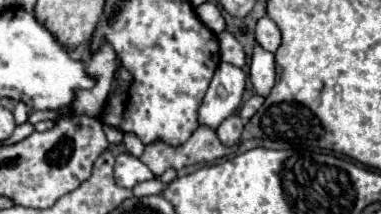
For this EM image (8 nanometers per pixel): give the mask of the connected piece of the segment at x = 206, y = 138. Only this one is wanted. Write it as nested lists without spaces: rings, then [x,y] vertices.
[[[199,127],[193,131],[189,141],[179,147],[165,145],[163,141],[149,143],[141,155],[141,161],[155,173],[155,177],[161,177],[169,167],[183,169],[195,163],[211,163],[225,153],[233,153],[235,149],[237,147],[223,147],[213,129]]]

